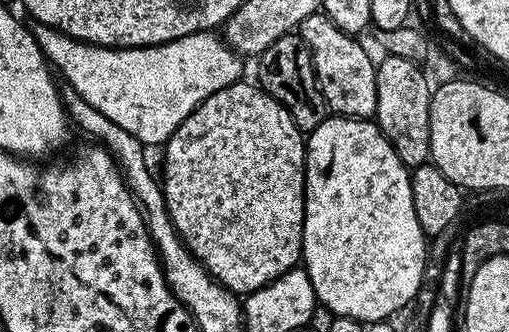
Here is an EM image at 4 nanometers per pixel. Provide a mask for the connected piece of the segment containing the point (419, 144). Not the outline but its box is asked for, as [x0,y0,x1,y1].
[374,55,433,170]

